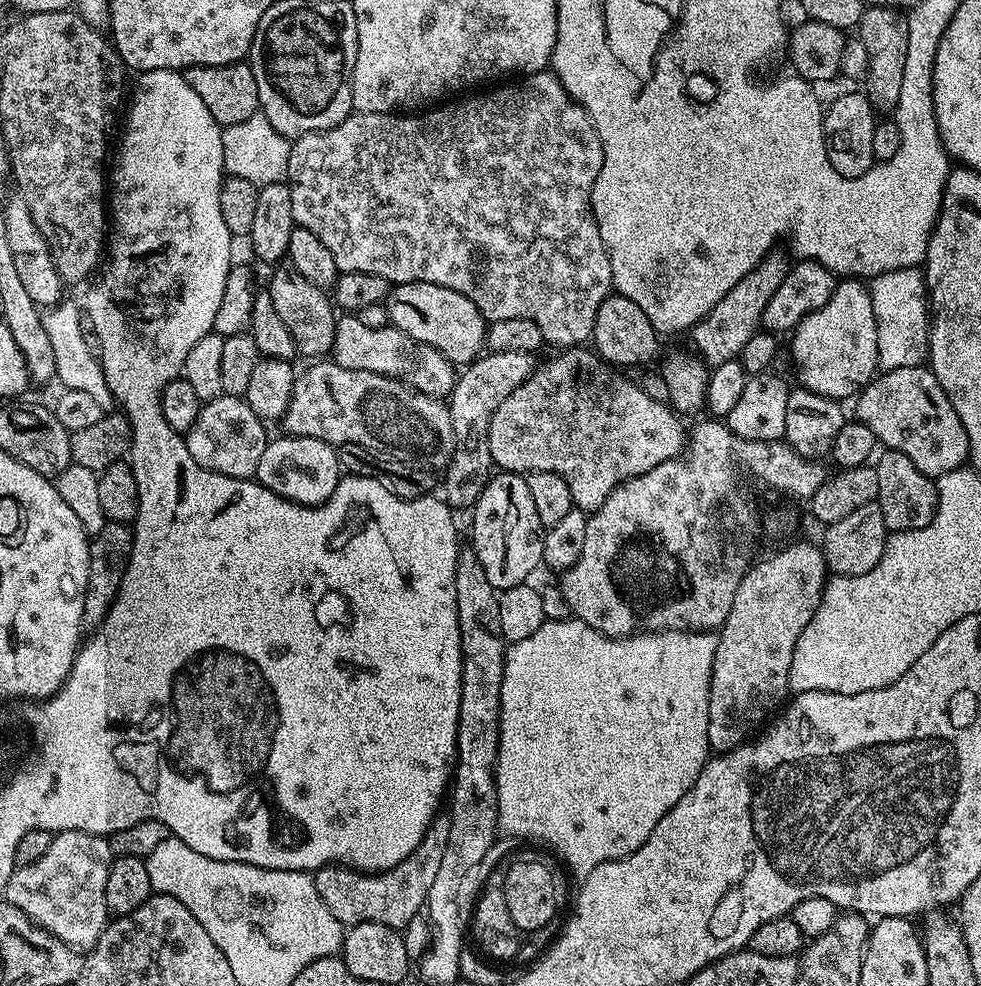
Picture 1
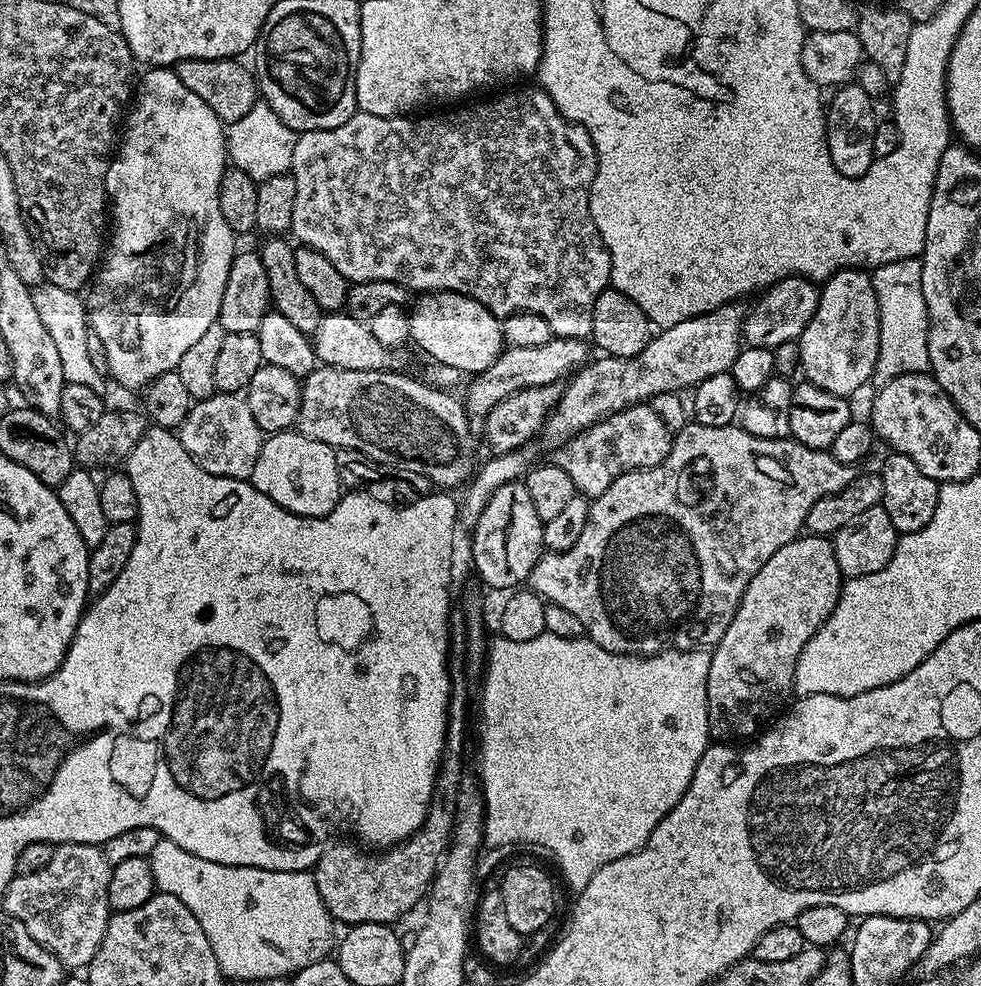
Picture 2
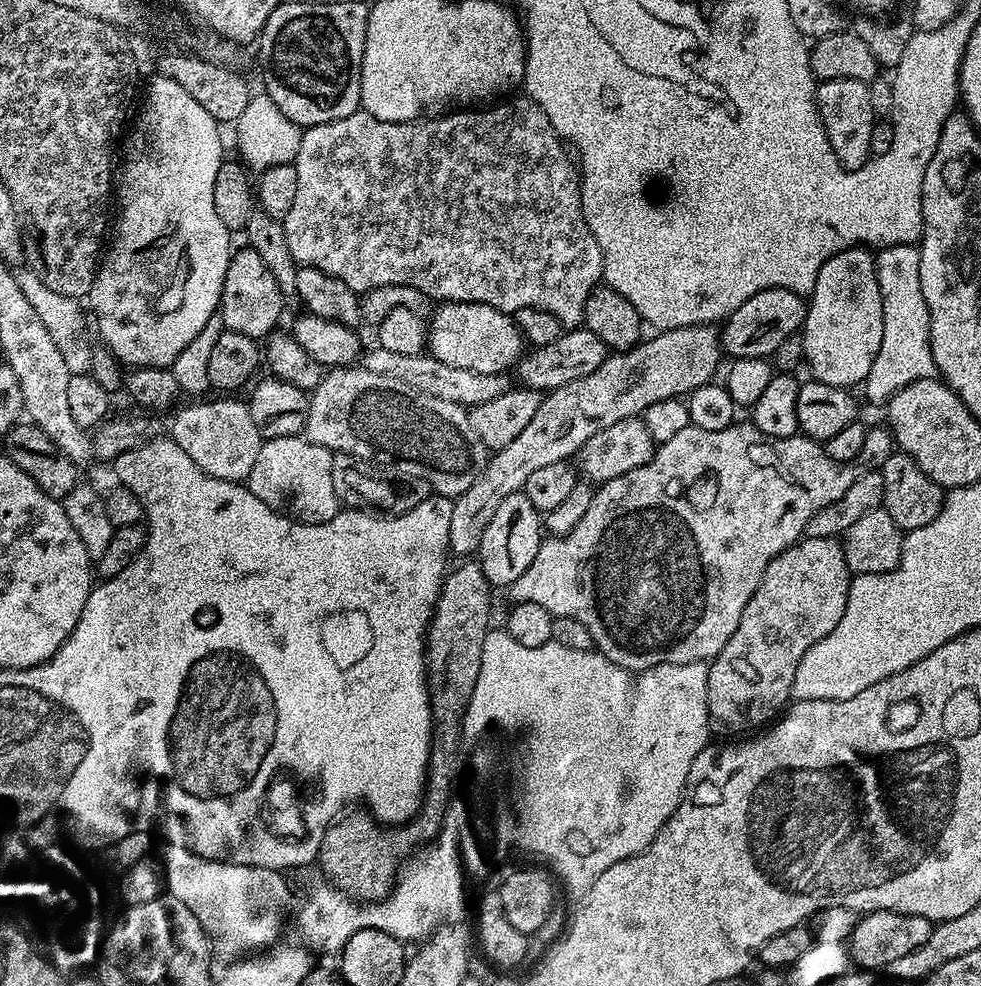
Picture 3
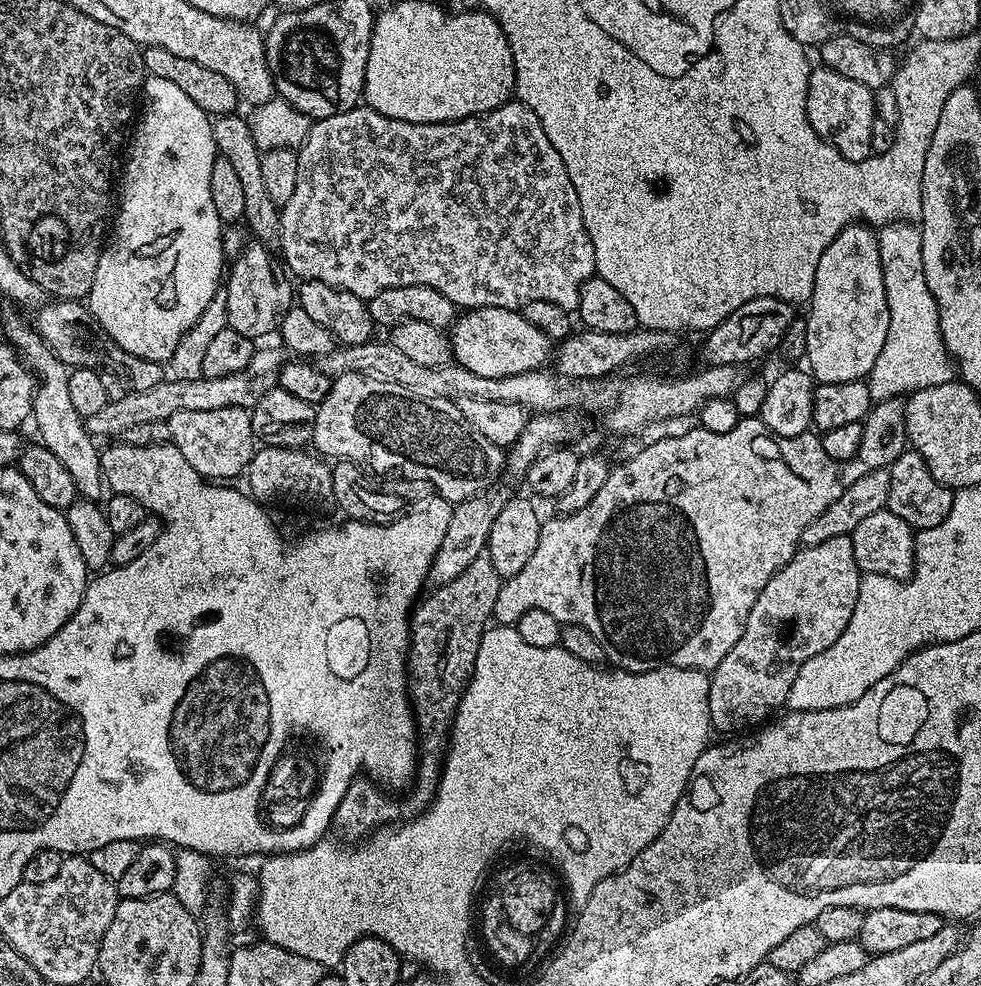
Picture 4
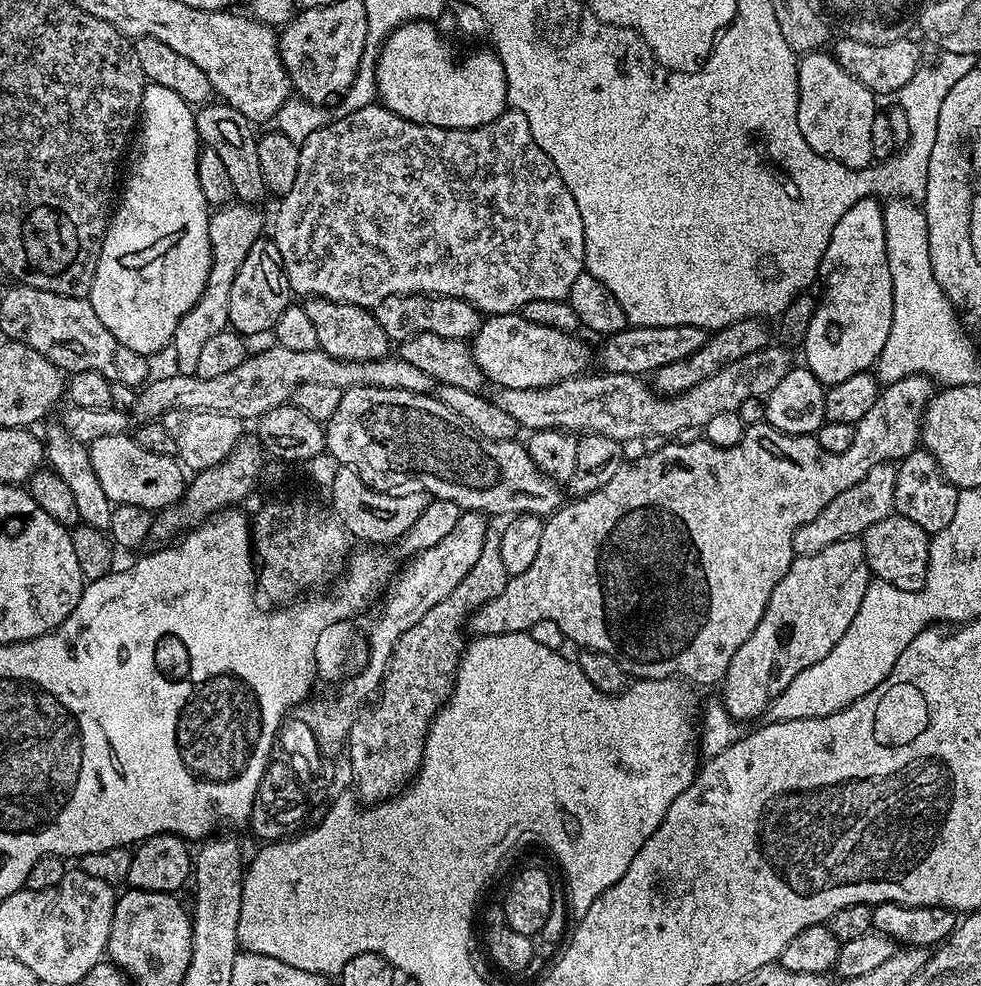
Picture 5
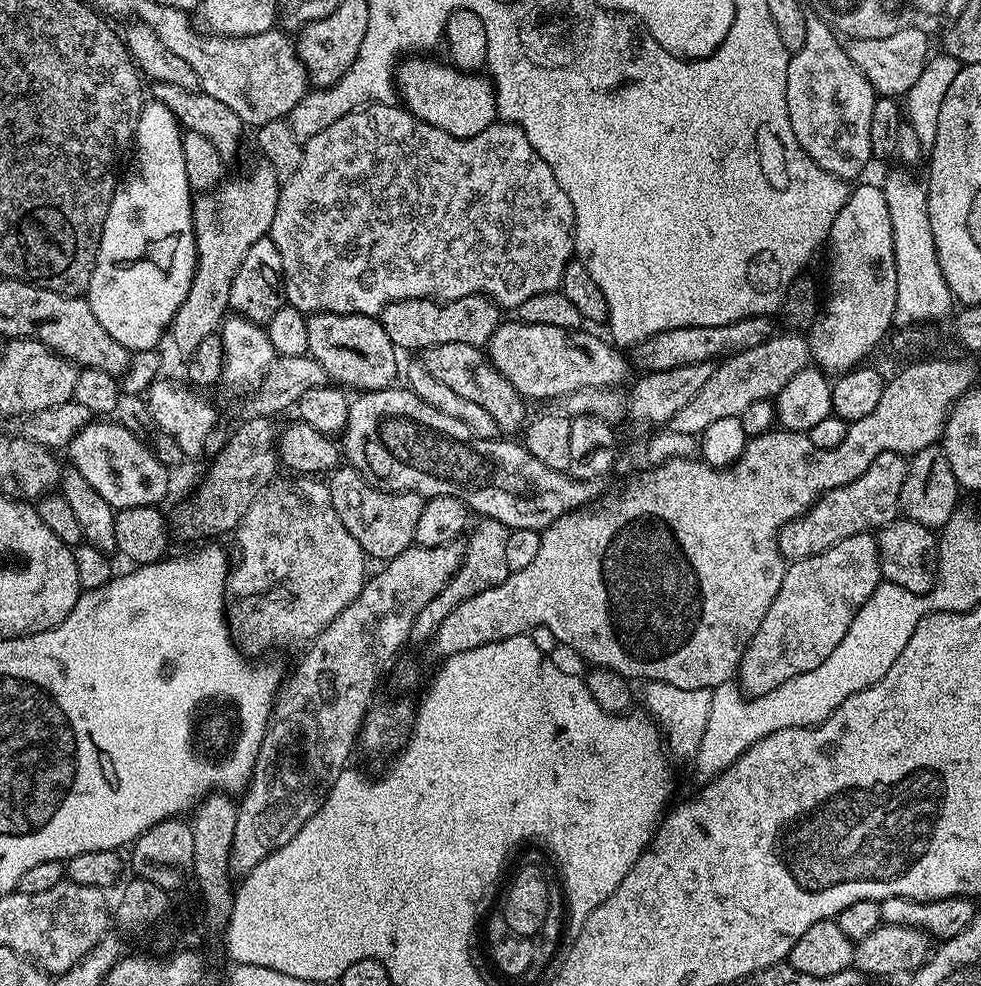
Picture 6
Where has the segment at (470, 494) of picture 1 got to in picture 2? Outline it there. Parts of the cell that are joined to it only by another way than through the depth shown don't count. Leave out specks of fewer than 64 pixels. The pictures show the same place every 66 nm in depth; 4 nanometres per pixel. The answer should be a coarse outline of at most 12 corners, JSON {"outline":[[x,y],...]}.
{"outline":[[583,340],[505,347],[467,381],[467,419],[510,394],[563,381],[589,363]]}

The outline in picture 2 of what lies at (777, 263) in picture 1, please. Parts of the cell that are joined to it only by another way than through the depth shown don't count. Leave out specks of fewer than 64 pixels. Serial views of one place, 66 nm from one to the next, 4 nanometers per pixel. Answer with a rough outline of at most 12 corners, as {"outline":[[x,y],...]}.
{"outline":[[746,308],[660,328],[563,385],[539,441],[730,372]]}

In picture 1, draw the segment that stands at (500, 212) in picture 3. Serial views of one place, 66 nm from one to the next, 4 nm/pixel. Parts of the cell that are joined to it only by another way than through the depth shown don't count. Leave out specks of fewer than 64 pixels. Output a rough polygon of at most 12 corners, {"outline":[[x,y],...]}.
{"outline":[[555,72],[295,137],[340,272],[549,345],[613,291]]}

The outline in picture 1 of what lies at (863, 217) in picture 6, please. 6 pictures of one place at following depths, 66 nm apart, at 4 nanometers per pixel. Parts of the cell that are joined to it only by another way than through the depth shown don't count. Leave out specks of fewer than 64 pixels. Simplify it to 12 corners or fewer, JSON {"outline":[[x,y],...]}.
{"outline":[[859,279],[791,333],[799,387],[847,401],[878,372]]}

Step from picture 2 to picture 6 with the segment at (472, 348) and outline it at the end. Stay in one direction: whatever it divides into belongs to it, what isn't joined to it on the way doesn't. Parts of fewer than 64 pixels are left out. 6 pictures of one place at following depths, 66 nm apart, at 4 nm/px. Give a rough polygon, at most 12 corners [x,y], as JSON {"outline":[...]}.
{"outline":[[501,322],[486,355],[529,401],[623,385],[585,330]]}

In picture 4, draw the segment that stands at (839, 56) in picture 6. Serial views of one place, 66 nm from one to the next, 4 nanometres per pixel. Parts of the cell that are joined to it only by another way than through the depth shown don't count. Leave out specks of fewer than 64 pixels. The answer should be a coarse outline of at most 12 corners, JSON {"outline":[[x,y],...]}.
{"outline":[[823,66],[808,79],[810,126],[847,163],[873,155],[873,89]]}

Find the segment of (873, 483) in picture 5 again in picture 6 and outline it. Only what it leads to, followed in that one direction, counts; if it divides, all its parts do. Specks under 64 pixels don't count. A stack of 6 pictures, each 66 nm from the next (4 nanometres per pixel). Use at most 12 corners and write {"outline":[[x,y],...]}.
{"outline":[[878,454],[780,531],[785,561],[885,528],[908,460]]}

